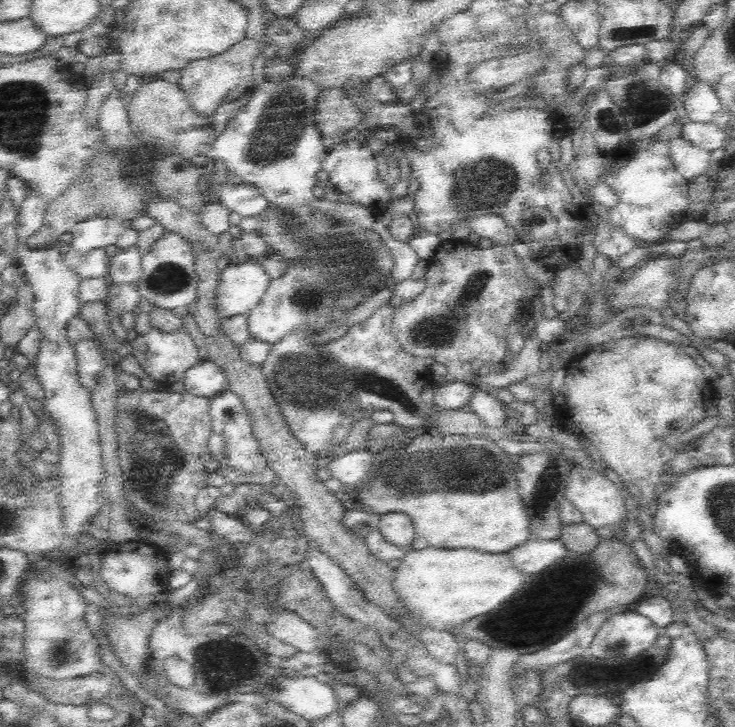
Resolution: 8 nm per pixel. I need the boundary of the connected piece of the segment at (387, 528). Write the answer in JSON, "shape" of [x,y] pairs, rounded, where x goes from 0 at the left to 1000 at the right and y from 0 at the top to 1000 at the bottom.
{"shape":[[[531,704],[517,713],[514,732],[536,751],[544,751],[550,757],[561,757],[563,748],[563,721],[561,715],[547,704]]]}

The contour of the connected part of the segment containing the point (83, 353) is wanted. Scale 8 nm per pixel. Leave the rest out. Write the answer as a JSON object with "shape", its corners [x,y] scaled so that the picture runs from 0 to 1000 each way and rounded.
{"shape":[[[114,465],[101,470],[101,484],[106,495],[109,528],[114,528],[125,539],[141,509],[141,490],[136,487],[131,465]]]}

